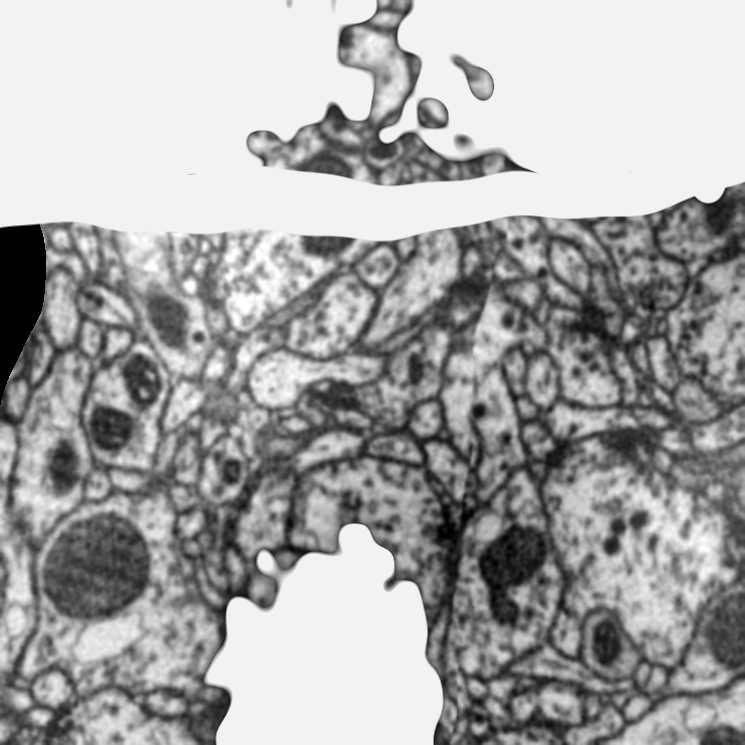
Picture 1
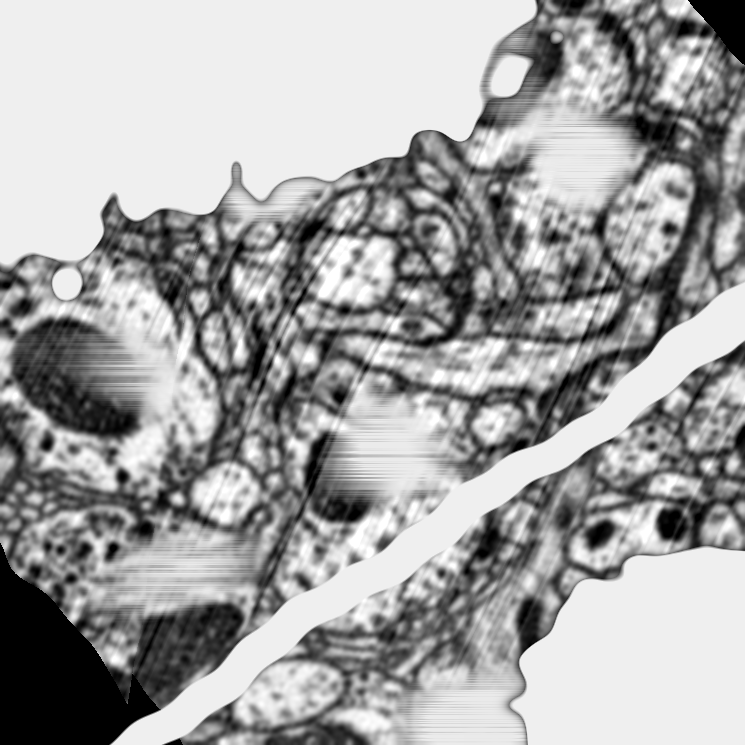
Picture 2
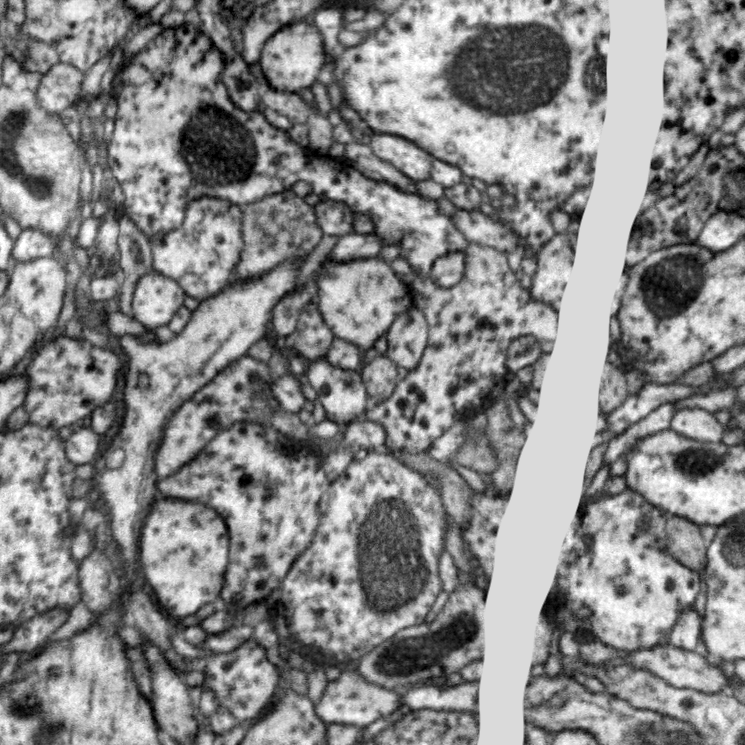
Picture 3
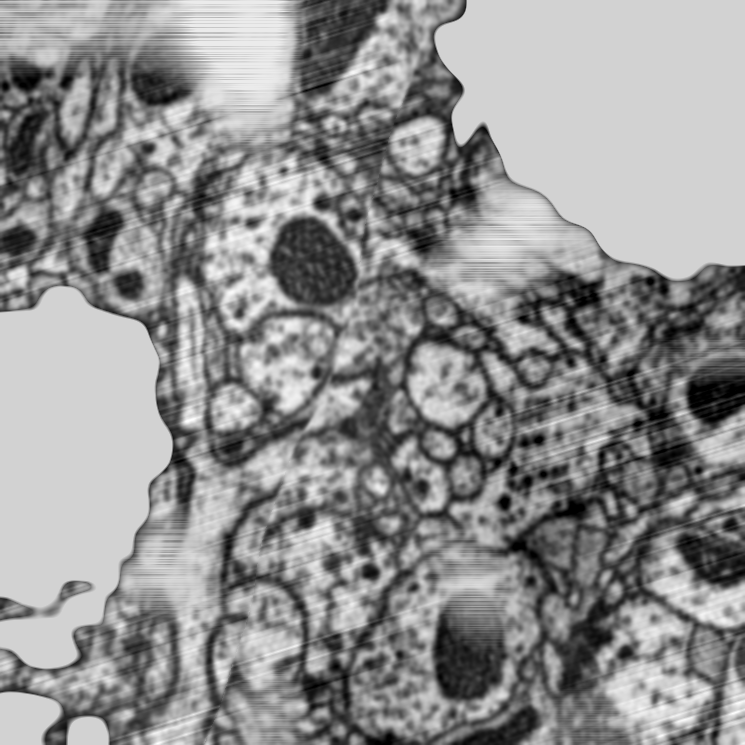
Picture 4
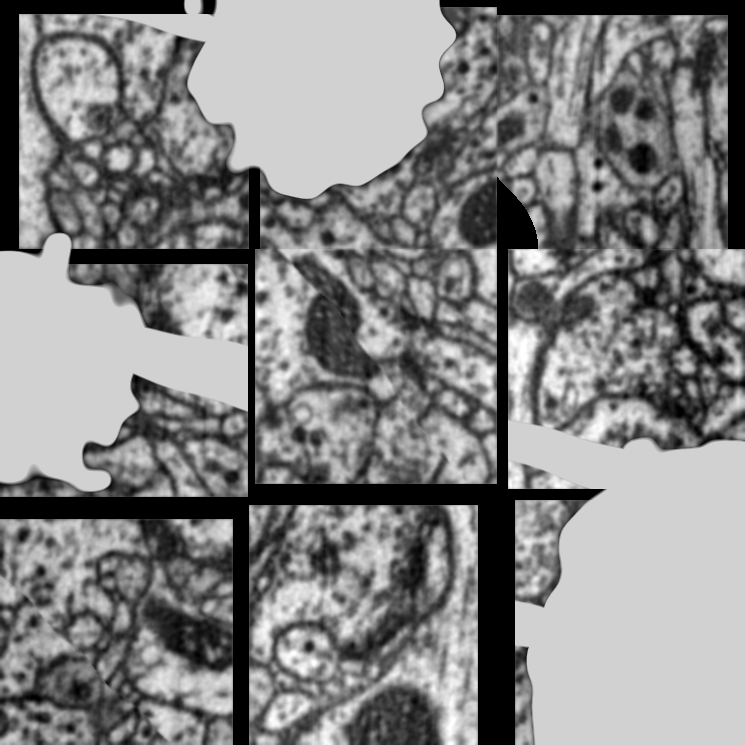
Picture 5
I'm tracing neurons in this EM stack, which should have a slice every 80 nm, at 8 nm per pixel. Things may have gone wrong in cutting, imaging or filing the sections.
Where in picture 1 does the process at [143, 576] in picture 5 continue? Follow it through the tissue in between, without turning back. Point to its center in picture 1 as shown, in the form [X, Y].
[695, 405]

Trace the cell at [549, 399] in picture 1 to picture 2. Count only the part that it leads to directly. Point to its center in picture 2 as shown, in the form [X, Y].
[343, 213]

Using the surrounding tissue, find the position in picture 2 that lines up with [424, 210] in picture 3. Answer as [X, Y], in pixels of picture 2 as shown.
[237, 291]

